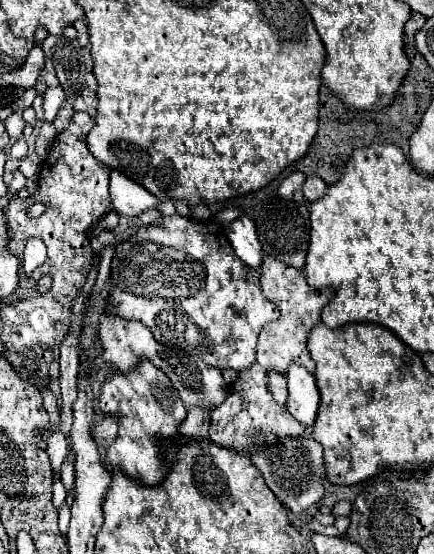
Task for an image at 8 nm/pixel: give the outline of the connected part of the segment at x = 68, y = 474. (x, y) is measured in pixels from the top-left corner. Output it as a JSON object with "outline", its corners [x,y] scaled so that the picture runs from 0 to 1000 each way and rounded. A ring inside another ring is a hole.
{"outline":[[[161,800],[161,821],[152,829],[152,836],[143,839],[143,850],[138,850],[138,861],[143,861],[143,872],[152,875],[157,886],[171,886],[171,818],[166,818],[166,800]]]}

